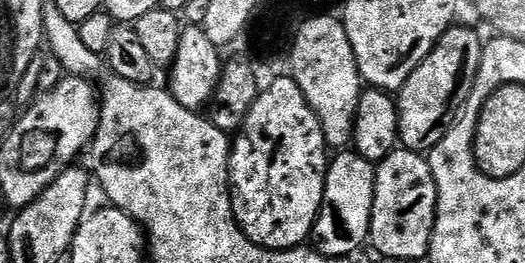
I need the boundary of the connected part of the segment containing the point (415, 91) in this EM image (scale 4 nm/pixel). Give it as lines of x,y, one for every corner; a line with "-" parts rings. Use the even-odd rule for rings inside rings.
451,26
440,38
440,42
430,51
428,58
412,70
408,82
397,93
398,134
401,147
414,152
425,153
445,141
451,131
450,123
454,115
466,104
470,88
475,87
478,67
482,64
481,40
470,28
-
450,128
450,129
449,129

